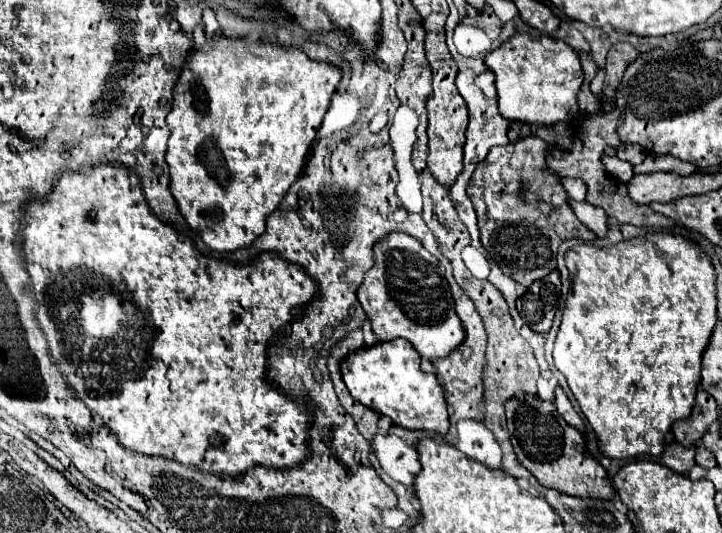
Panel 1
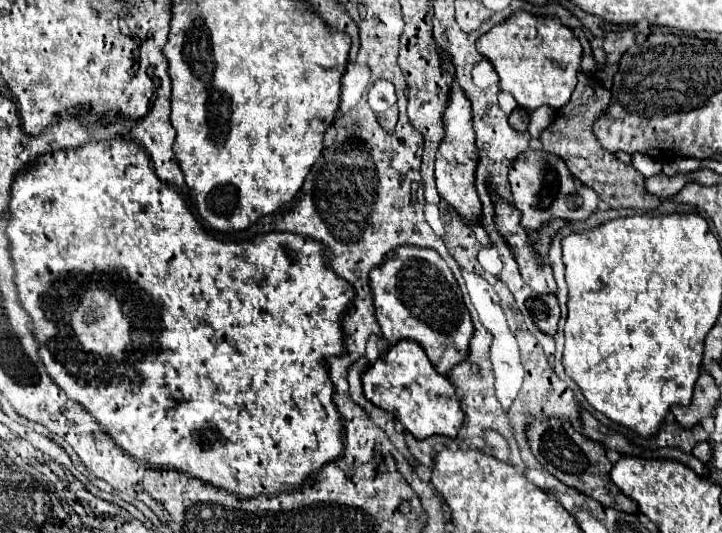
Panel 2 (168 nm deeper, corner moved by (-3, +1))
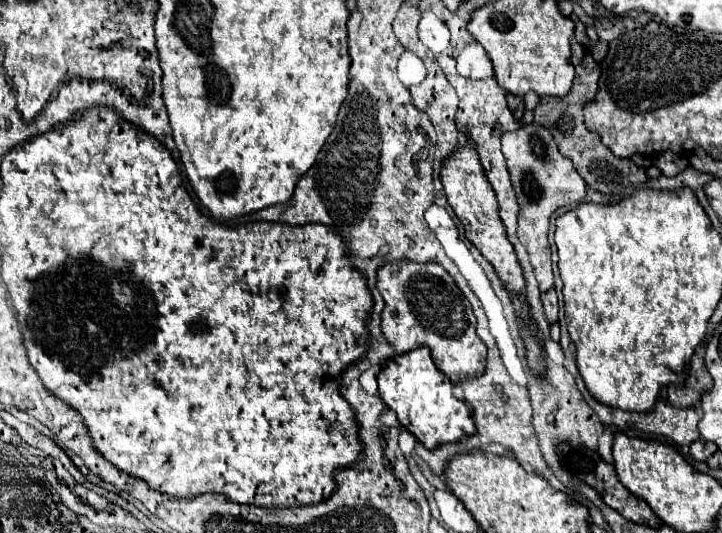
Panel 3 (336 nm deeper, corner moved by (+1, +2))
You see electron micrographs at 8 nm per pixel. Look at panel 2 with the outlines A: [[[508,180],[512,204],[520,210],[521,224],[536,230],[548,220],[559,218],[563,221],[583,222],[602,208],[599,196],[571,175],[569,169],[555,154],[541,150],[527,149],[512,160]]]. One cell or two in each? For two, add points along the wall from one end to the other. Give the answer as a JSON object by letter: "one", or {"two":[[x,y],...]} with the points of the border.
{"A":"one"}

